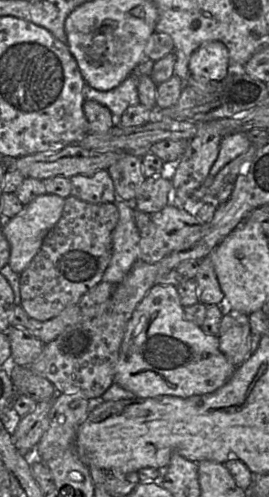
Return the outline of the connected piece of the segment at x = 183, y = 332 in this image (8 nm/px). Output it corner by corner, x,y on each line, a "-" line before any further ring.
154,285
145,295
142,301
137,305
131,319
127,323
124,337
121,343
119,358
115,367
114,382
125,390
132,392
136,398
151,398
160,395
171,395
181,398
187,398
194,395
203,395
214,392
222,387
233,375
236,366
233,365
219,349
219,338
216,335
206,334
200,326
186,320
184,307
181,304
178,289
174,285

